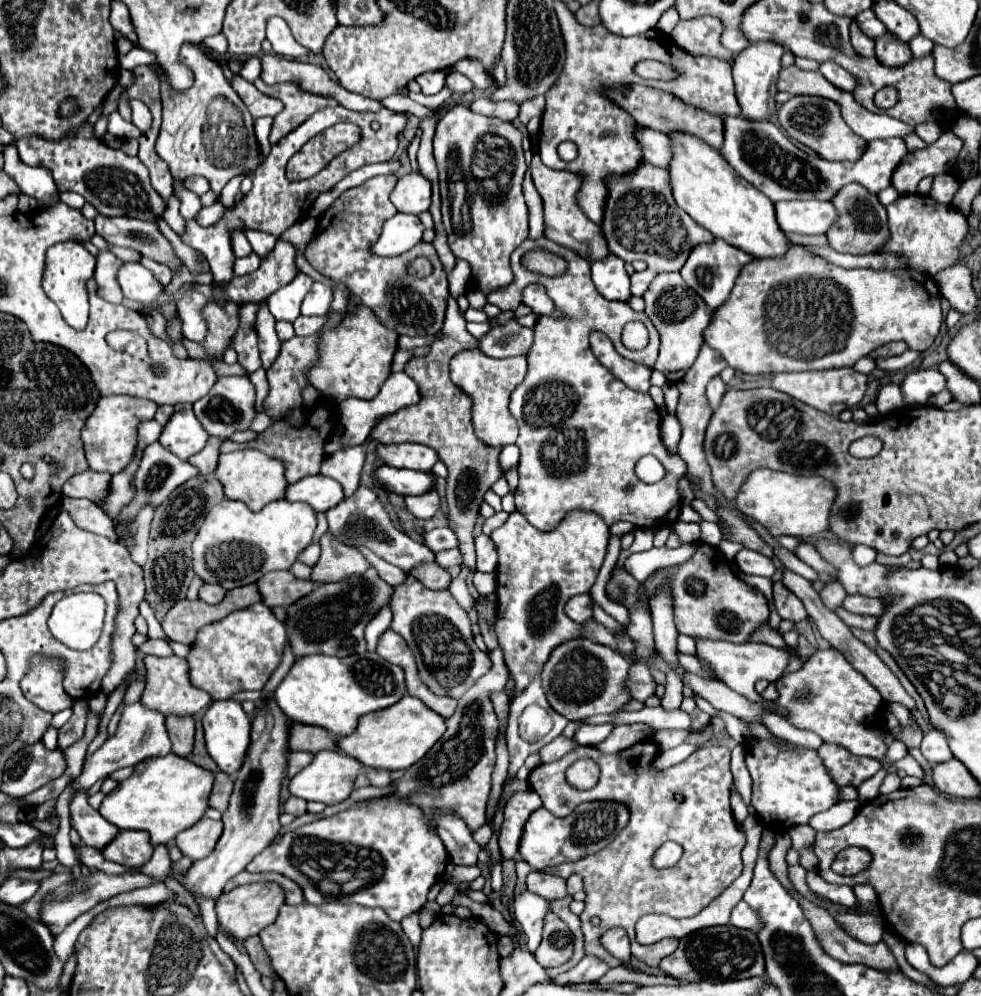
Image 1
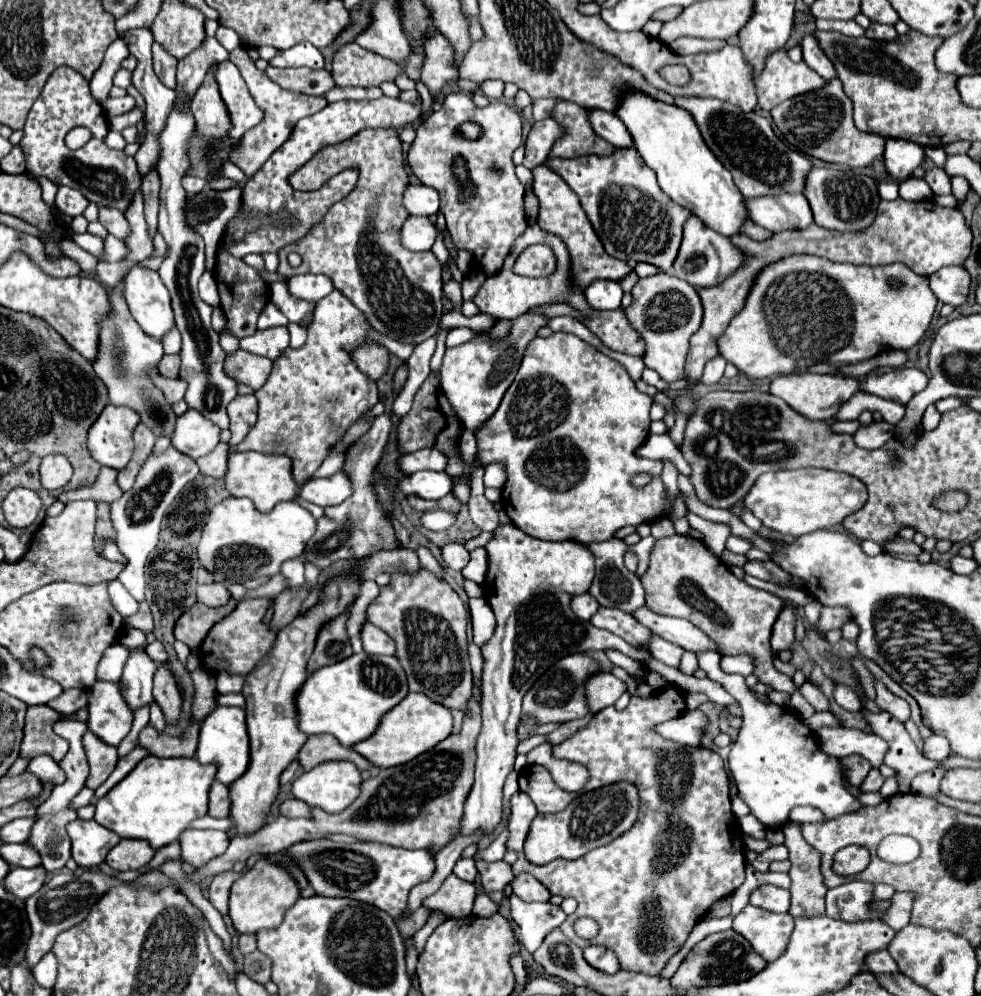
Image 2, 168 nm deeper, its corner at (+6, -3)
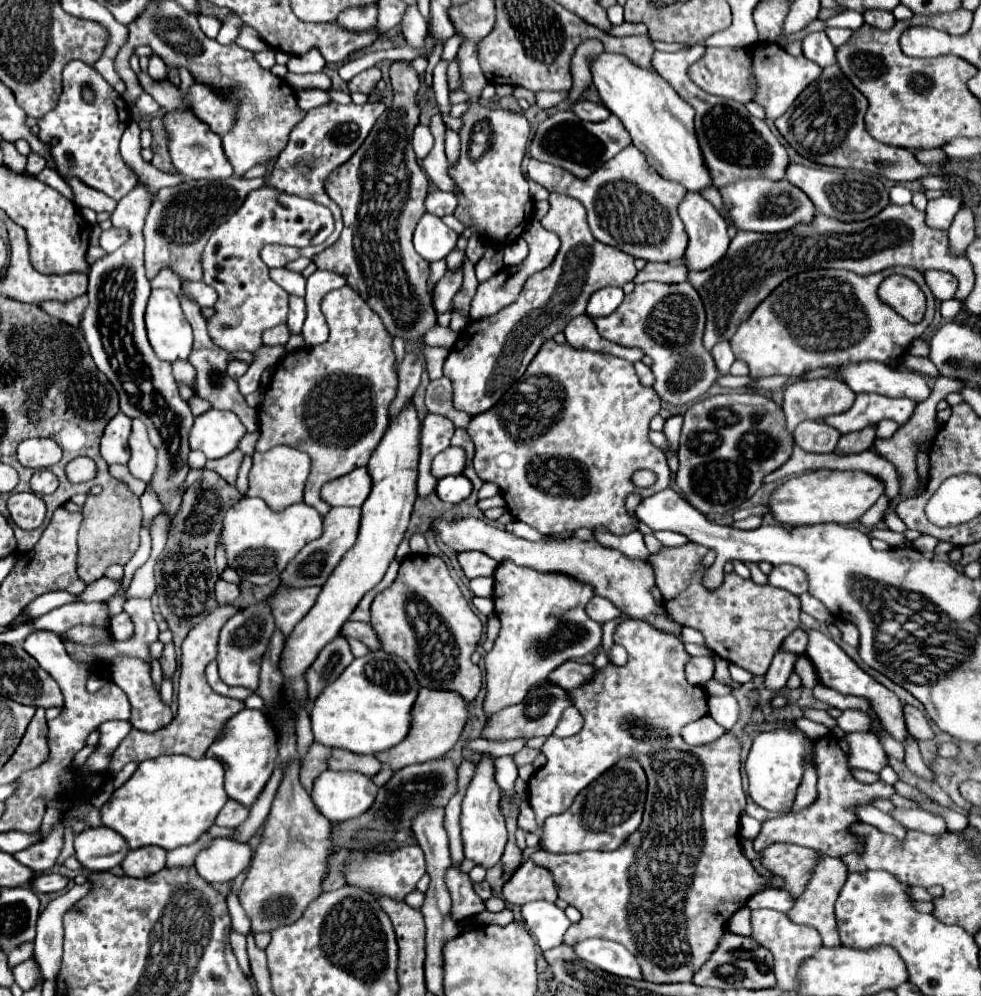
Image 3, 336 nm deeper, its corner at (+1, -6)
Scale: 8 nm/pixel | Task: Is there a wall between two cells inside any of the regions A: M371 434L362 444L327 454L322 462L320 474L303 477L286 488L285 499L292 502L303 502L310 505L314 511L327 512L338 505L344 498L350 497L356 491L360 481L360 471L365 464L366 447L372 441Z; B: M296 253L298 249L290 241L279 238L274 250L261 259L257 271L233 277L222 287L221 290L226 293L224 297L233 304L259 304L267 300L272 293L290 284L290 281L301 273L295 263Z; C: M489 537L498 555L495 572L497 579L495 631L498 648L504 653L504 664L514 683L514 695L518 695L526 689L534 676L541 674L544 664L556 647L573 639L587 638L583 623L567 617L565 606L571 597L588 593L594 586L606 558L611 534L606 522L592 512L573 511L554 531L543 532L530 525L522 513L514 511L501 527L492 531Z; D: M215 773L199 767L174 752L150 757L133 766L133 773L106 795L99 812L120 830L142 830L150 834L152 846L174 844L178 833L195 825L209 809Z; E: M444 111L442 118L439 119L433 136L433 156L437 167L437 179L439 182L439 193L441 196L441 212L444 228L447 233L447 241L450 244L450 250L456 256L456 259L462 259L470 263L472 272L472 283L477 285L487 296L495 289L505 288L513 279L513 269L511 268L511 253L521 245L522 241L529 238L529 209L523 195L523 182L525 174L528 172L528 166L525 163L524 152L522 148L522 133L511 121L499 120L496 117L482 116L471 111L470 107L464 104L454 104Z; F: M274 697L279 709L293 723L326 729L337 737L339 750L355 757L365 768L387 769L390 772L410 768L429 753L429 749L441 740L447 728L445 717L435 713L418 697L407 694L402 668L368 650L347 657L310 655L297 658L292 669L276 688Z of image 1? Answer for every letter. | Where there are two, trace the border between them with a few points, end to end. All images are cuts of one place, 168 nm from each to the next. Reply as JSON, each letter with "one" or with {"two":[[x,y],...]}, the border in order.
{"A":{"two":[[320,474],[323,473],[334,478],[341,486],[345,497]]},"B":"one","C":"one","D":"one","E":"one","F":{"two":[[406,693],[389,707],[364,714],[351,733],[337,738]]}}

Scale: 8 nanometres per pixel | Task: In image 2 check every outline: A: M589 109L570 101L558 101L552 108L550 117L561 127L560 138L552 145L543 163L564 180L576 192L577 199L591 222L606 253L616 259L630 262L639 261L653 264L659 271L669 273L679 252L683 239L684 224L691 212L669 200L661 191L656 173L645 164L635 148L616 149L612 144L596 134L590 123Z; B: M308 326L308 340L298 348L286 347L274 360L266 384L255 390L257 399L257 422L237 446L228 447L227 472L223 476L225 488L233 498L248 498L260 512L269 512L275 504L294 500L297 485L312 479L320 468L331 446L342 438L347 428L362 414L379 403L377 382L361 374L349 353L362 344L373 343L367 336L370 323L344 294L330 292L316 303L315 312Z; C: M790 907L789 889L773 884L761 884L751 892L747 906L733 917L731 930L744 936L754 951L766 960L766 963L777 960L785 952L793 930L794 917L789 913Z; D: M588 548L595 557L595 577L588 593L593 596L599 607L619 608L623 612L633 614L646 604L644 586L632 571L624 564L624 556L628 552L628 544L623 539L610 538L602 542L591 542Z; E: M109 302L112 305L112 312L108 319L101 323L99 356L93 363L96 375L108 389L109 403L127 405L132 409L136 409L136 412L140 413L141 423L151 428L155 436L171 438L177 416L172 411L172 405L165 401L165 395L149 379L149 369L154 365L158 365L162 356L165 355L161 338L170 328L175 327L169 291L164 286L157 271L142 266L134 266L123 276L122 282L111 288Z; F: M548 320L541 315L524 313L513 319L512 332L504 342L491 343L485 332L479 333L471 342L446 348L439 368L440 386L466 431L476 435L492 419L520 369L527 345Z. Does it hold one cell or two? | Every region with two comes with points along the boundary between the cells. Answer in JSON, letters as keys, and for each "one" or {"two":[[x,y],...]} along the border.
{"A":{"two":[[617,149],[609,155],[591,154],[571,158],[547,159]]},"B":{"two":[[229,453],[254,450],[262,453],[286,455],[291,460],[291,476],[297,484]]},"C":{"two":[[749,903],[767,911],[788,913]]},"D":"one","E":{"two":[[122,282],[120,292],[132,318],[146,334],[160,341]]},"F":"one"}

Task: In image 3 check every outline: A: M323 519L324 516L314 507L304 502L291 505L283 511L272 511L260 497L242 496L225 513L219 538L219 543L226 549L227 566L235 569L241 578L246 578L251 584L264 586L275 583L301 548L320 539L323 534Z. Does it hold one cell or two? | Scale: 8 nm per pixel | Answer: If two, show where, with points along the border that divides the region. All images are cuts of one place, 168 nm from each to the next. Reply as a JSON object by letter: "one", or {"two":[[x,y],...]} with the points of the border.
{"A":"one"}

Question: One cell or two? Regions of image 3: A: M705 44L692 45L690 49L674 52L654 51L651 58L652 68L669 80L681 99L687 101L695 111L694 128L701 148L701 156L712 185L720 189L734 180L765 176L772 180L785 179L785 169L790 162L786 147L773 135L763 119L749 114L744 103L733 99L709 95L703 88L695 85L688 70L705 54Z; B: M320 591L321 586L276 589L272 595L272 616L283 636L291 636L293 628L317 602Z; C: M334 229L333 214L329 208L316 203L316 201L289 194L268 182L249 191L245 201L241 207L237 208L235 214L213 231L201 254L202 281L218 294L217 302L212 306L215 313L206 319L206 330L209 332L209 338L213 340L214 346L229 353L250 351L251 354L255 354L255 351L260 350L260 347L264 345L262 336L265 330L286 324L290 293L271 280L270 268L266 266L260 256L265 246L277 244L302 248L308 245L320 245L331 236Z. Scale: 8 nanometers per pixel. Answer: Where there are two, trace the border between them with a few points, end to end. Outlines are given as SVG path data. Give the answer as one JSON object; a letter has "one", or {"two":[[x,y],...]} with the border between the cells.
{"A":"one","B":"one","C":"one"}

